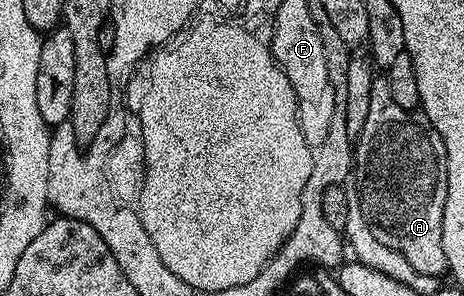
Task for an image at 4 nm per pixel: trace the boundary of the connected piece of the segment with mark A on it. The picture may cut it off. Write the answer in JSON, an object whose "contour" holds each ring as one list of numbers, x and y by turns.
{"contour":[[376,76,372,79,370,88,370,112,366,116,366,124,362,124,362,132,354,140,354,181,356,183,355,197,360,200,362,216,366,216,366,224,370,224,370,232,374,232,386,248,394,248,394,252,402,252,406,260,413,268,418,268,426,276,440,278,448,270,446,252,442,248,442,216,444,215,444,205,446,204,446,192,448,191,448,165,446,164,446,144,442,144,442,136,430,124,430,120,419,109,407,110,400,105,394,104,394,95,390,92,390,84,387,77]]}

